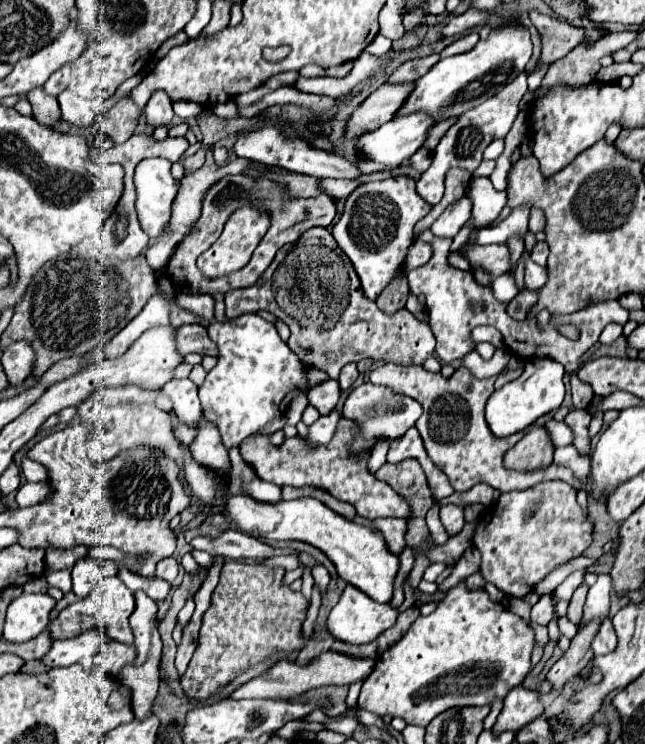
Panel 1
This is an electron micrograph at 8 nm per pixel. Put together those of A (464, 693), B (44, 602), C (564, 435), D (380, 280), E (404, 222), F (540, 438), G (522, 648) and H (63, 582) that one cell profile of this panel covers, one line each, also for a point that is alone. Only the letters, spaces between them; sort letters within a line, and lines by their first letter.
A G
B
C
D E
F
H

